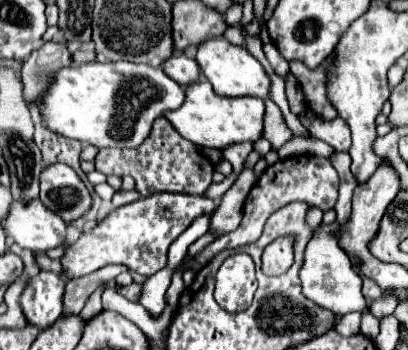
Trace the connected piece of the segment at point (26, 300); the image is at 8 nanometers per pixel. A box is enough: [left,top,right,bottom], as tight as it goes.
[20,270,66,330]

